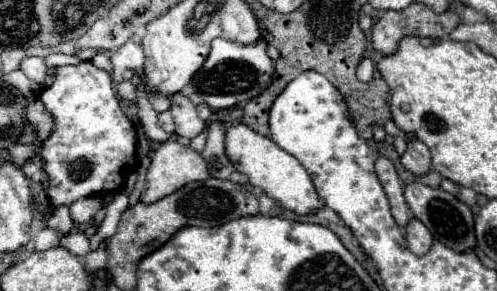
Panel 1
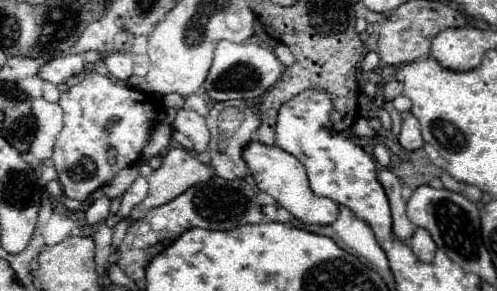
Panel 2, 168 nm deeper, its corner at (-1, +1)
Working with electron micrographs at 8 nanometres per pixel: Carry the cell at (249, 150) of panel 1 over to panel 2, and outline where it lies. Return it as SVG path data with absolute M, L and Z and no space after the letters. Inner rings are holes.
M252 140L244 148L244 162L248 162L248 168L252 170L252 176L258 188L270 194L278 202L278 206L286 208L294 218L306 224L332 224L336 220L338 204L332 202L330 198L320 198L320 196L316 198L316 194L310 190L304 164L292 154L284 152L278 146L266 146L262 142Z

